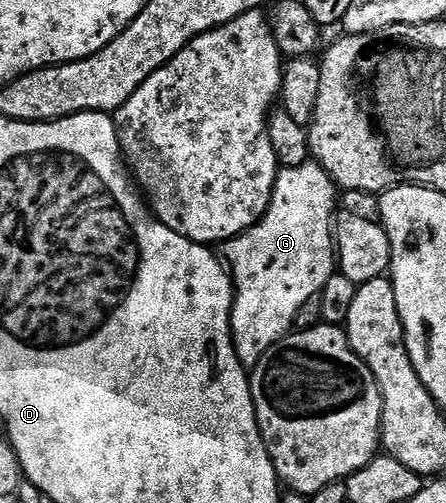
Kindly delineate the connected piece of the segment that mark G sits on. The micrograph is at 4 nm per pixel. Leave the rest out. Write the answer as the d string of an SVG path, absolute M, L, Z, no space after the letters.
M310 160L301 166L282 167L264 216L249 230L224 243L223 258L233 279L233 347L246 368L257 366L261 357L294 329L296 313L301 306L311 297L321 294L328 278L335 273L332 227L338 202L338 187L318 162Z

